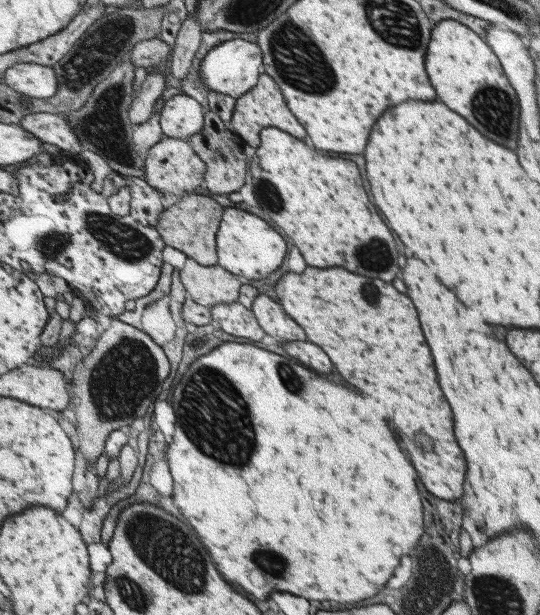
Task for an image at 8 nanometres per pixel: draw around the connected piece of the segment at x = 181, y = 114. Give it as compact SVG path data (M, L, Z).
M183 92L166 101L160 115L162 129L167 137L189 140L205 126L203 106Z

